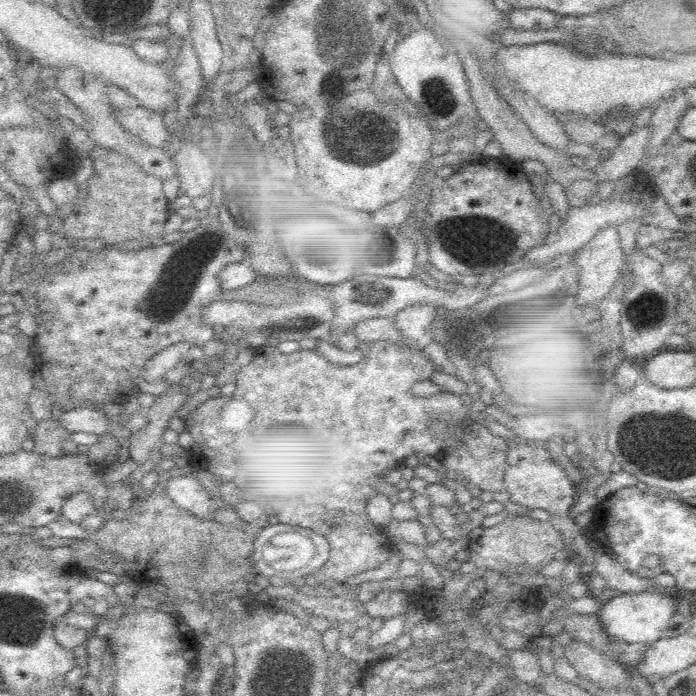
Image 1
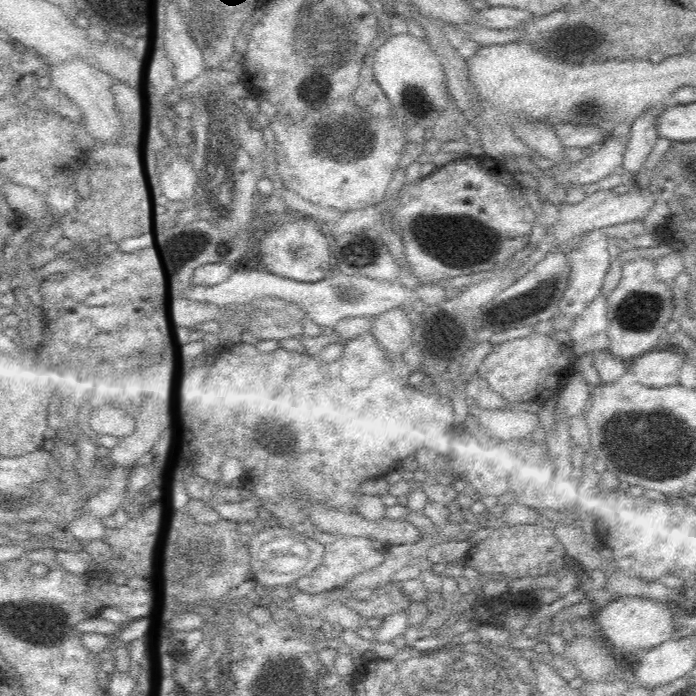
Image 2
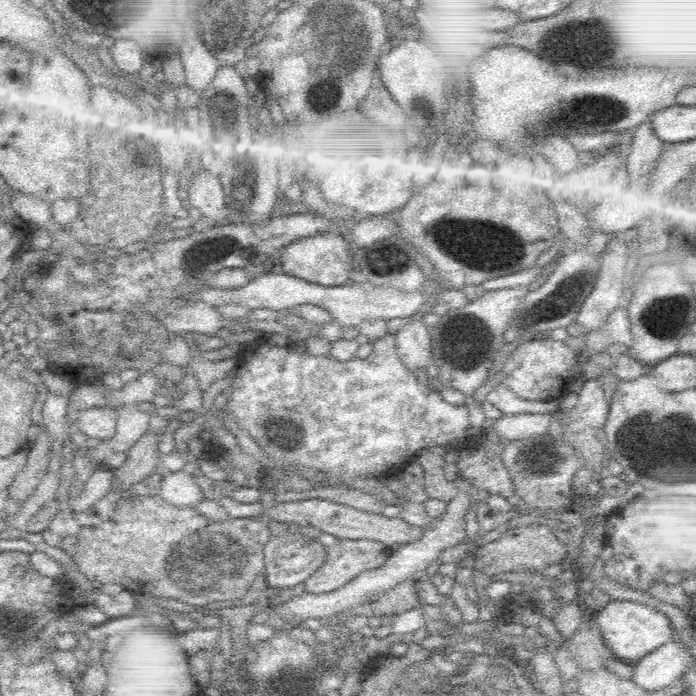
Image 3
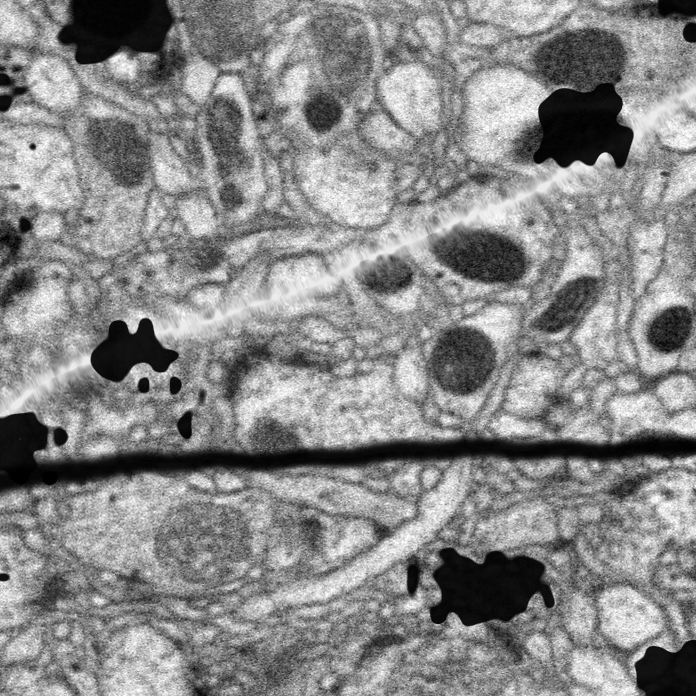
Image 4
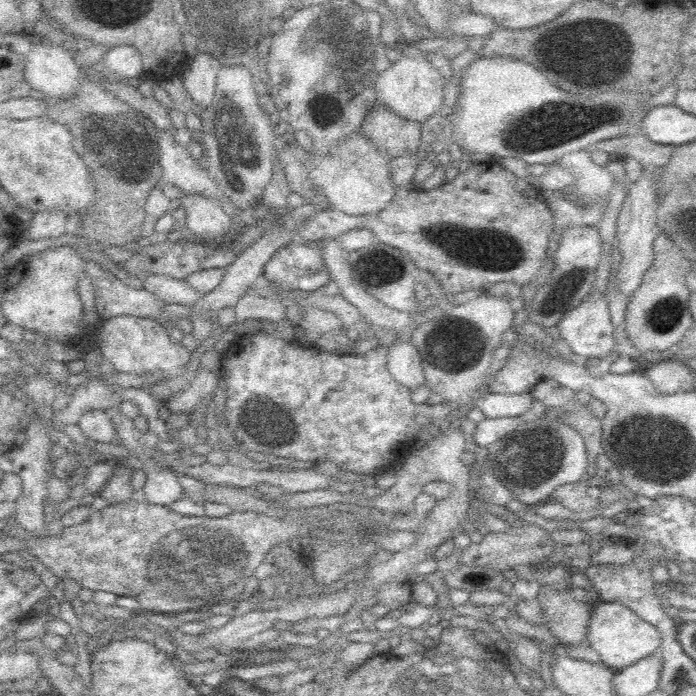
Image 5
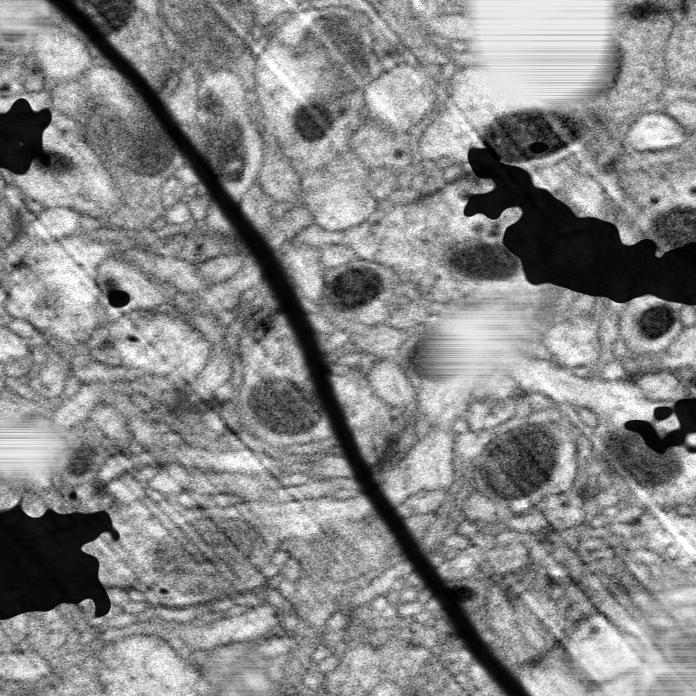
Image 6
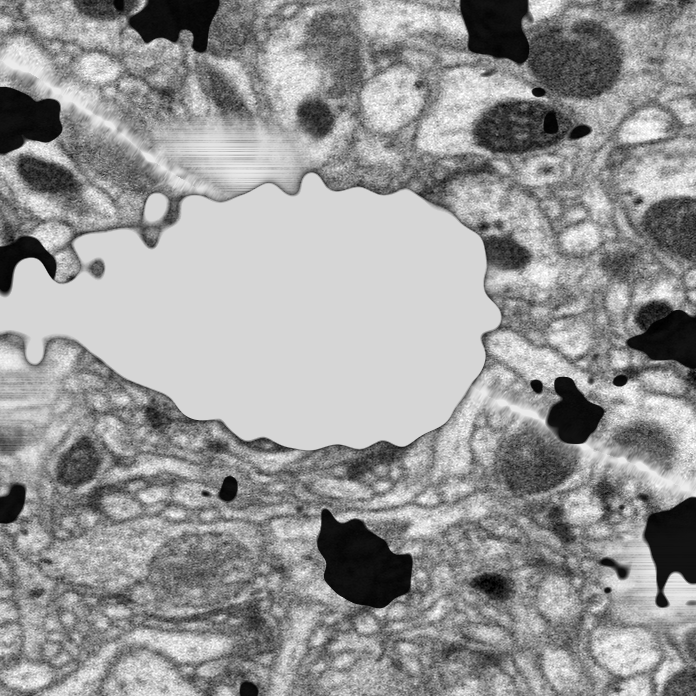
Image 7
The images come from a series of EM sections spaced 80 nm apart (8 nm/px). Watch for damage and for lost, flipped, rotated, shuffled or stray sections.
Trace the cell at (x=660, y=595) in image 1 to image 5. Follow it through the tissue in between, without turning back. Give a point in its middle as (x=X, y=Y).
(x=616, y=633)

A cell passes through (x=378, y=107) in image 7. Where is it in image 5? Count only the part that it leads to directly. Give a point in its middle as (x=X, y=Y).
(x=412, y=89)

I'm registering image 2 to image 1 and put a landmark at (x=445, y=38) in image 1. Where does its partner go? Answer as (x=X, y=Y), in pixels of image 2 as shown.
(x=428, y=36)

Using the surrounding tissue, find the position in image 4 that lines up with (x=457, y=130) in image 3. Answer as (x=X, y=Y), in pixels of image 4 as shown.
(x=459, y=146)

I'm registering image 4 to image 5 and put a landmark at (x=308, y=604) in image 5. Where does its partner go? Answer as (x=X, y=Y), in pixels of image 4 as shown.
(x=313, y=588)

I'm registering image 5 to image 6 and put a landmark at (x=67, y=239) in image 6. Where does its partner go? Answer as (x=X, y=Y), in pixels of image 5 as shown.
(x=56, y=247)

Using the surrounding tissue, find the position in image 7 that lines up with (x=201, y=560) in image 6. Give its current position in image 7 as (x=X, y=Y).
(x=193, y=572)

